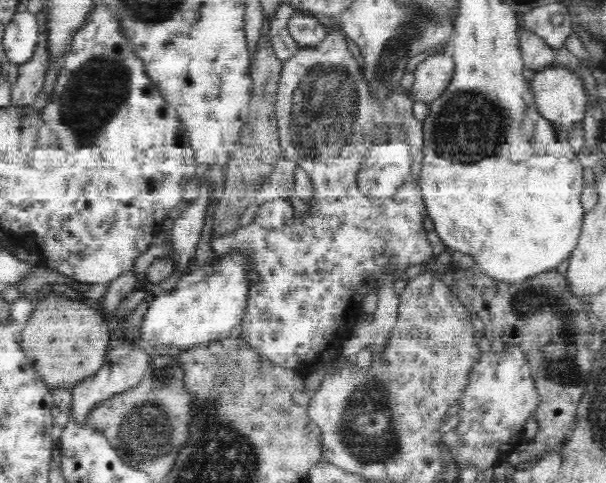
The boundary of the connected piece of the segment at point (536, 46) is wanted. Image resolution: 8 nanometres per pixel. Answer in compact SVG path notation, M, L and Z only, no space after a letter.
M521 28L518 31L518 42L525 67L543 69L554 64L556 49L547 45L545 40L533 31Z

